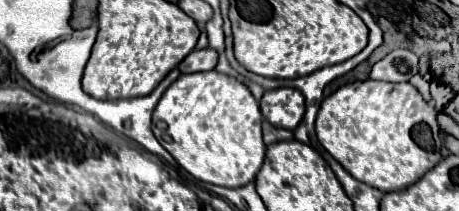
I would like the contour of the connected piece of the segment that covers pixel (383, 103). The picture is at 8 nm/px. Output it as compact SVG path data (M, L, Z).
M363 80L353 82L339 88L335 94L321 102L317 112L315 130L319 144L357 180L379 188L381 192L395 192L415 184L427 170L431 170L443 158L439 150L431 150L427 140L433 136L431 126L437 126L437 110L427 104L415 86L409 82L405 84L391 84L391 82L377 82L377 80Z

